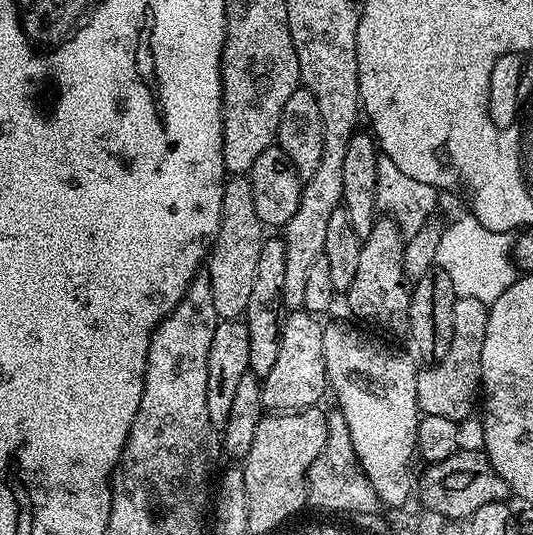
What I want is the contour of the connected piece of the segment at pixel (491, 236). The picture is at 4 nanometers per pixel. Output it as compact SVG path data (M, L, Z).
M469 212L463 214L463 218L445 223L440 248L436 248L436 266L448 272L448 280L452 280L457 297L489 304L514 283L516 267L512 257L512 238L509 233L501 234L484 228L484 224L480 224L480 220Z

